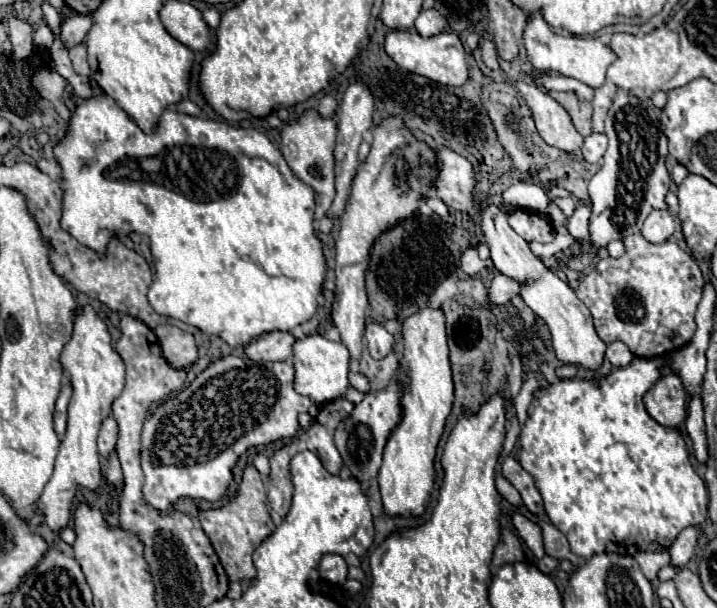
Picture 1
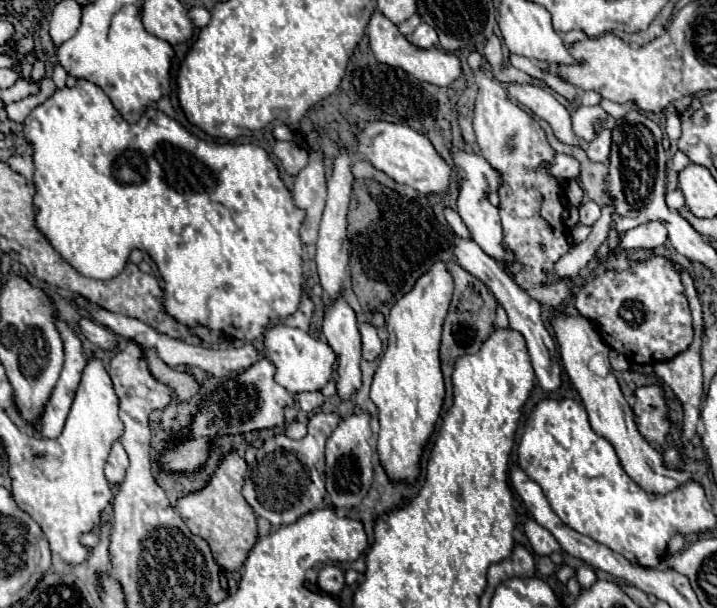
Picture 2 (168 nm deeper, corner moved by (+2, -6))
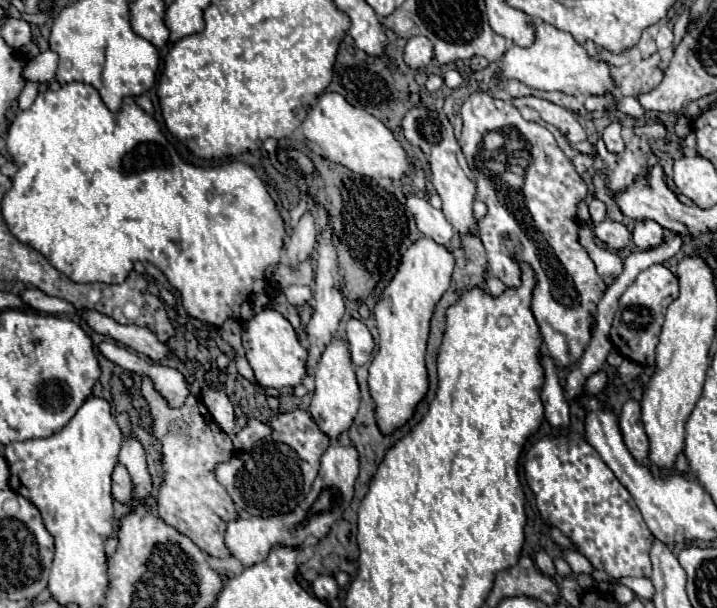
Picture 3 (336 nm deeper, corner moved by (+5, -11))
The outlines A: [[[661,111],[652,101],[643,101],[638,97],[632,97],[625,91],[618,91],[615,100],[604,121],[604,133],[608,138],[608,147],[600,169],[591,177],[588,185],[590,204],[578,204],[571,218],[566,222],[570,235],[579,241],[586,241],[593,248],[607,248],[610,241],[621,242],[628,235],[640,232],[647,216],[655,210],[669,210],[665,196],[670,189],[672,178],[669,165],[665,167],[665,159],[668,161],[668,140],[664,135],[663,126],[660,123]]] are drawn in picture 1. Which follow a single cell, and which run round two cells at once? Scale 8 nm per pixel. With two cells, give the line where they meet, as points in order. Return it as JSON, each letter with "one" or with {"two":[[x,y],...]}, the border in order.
{"A":{"two":[[591,203],[591,213],[587,225],[588,241]]}}

